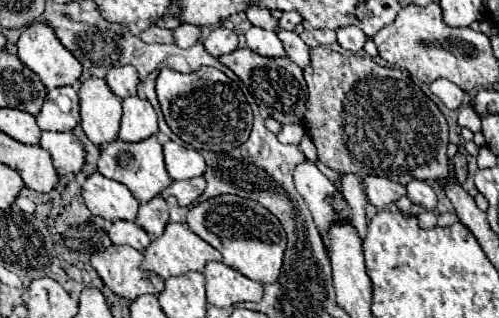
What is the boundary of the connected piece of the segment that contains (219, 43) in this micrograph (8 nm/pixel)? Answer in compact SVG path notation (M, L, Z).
M215 28L203 42L203 48L211 56L223 56L237 48L237 34L229 28Z

